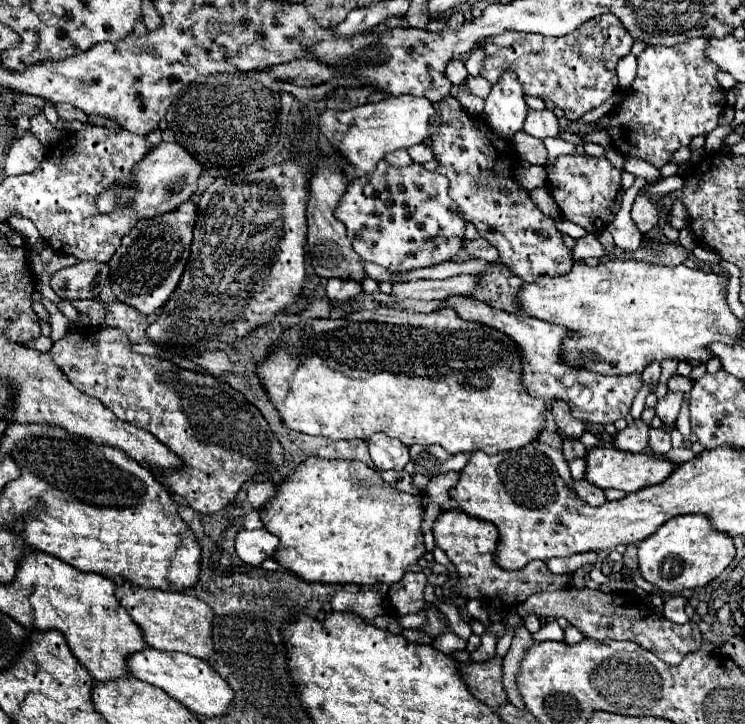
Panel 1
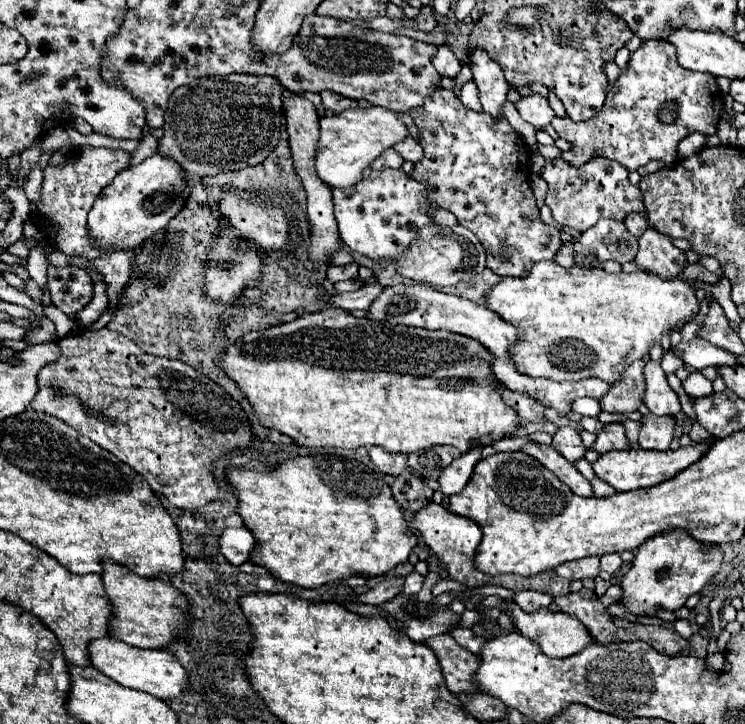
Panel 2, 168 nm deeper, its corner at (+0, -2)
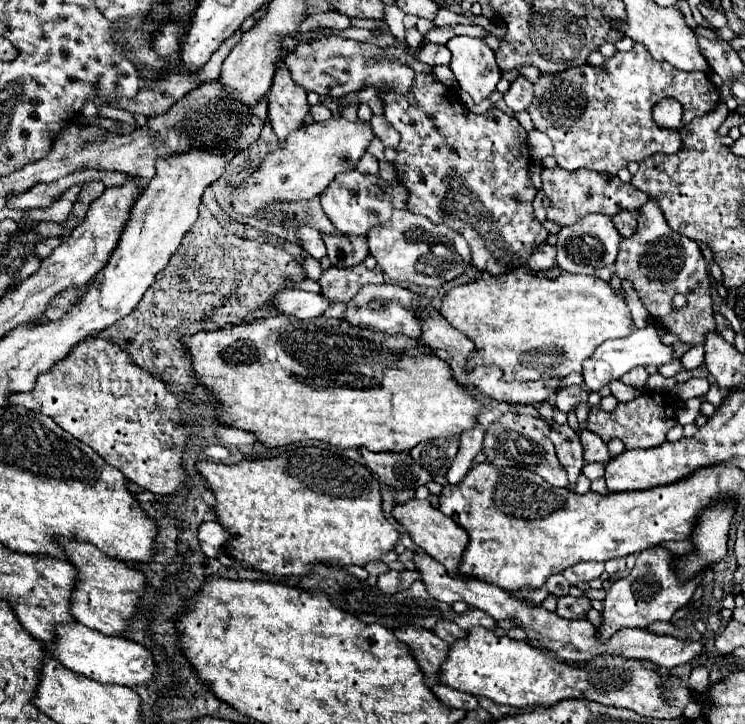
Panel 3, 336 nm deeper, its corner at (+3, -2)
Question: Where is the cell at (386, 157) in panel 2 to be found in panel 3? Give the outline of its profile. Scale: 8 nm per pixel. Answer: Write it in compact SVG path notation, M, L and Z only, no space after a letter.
M365 154L365 156L361 156L361 160L359 160L359 164L357 164L357 170L359 170L361 174L377 174L377 172L379 172L379 162L377 162L375 156Z

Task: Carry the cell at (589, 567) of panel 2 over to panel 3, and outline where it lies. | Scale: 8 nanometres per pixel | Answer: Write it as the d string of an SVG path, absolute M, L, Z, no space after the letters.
M581 562L581 564L567 568L563 572L563 576L569 580L571 586L575 586L579 582L591 582L591 580L599 578L603 574L603 570L605 570L605 566L601 562Z

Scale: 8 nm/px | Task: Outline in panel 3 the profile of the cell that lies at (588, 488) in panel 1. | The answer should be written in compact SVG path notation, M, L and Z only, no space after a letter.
M515 412L503 414L485 432L483 452L487 456L487 462L493 464L495 468L505 468L505 466L525 468L529 472L539 474L551 486L569 488L569 480L565 476L565 468L561 468L561 464L557 460L557 454L553 452L553 442L549 440L549 428L551 428L551 424L547 420L543 420L543 418L523 416L523 414L515 414Z

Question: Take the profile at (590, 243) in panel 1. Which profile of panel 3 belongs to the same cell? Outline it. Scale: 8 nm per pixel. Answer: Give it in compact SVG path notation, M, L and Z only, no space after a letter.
M539 244L539 246L533 250L533 254L529 256L527 266L529 266L531 270L549 270L549 268L557 266L557 262L555 262L555 252L557 252L555 246Z

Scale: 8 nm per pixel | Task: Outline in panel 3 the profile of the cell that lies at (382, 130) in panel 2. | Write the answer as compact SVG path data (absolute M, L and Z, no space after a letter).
M333 116L325 122L313 122L289 134L289 140L271 150L257 170L247 176L231 194L233 210L241 216L255 216L275 202L299 202L319 196L339 172L349 172L365 154L373 130L367 122L349 122Z

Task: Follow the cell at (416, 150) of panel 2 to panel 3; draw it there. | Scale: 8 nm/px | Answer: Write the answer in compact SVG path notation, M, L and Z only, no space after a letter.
M373 116L373 118L371 118L371 128L373 128L375 136L379 136L379 140L381 140L385 146L395 148L395 146L399 144L399 134L395 132L395 128L393 128L383 116Z

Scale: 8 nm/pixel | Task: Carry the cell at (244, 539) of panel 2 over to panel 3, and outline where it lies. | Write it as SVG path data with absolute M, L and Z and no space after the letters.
M203 522L197 528L197 540L205 556L217 558L223 552L225 542L229 540L229 532L219 522Z

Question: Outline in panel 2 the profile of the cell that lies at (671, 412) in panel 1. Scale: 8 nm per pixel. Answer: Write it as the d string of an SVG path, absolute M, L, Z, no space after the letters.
M648 362L644 368L646 376L646 394L644 404L650 408L656 416L676 416L682 412L678 394L670 388L664 370L656 362Z

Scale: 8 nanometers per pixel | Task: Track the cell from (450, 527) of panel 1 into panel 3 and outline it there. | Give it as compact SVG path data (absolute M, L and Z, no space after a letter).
M411 498L403 504L395 504L391 514L407 530L407 534L419 548L423 548L429 556L433 556L437 562L445 566L449 576L459 576L459 562L469 540L467 532L459 524L455 524L449 516L445 516L437 508L433 508L429 500L417 500L417 498Z

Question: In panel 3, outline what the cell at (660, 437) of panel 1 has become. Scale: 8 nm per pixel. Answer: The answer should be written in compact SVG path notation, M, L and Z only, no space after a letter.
M641 392L631 402L619 402L613 412L601 410L601 406L591 406L587 416L587 430L599 434L605 442L619 438L627 450L631 448L653 448L665 442L667 432L677 424L677 401L674 397L657 392Z

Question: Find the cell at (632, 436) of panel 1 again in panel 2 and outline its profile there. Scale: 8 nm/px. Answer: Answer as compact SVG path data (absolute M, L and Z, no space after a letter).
M606 424L604 430L598 434L592 448L604 454L610 450L628 450L632 446L630 446L630 440L626 438L626 430L622 424Z

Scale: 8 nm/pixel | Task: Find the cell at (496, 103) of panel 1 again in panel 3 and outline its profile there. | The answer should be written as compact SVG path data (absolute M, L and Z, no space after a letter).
M455 36L445 46L451 50L449 68L459 86L473 98L473 102L489 98L501 80L501 72L495 62L495 52L485 44L485 40Z

